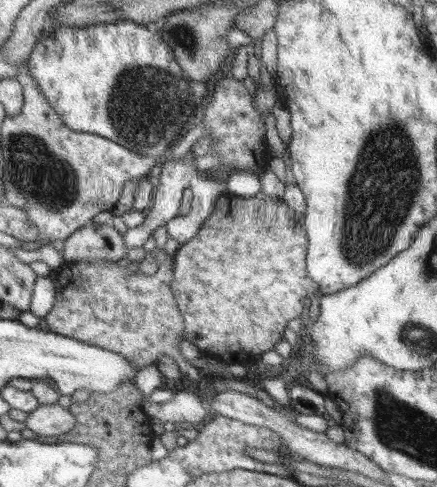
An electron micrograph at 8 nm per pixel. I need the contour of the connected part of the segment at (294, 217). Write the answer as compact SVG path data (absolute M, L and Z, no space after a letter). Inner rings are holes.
M261 192L255 194L253 198L239 198L239 196L231 196L227 194L227 202L229 202L229 210L215 210L199 228L197 236L191 238L189 242L185 242L171 258L173 258L173 294L177 298L177 306L181 306L181 316L185 320L185 340L189 340L193 346L199 348L201 354L209 354L215 356L217 362L241 362L241 360L257 360L259 354L273 350L275 342L281 342L281 332L287 326L289 320L297 318L303 312L303 304L301 300L311 296L313 292L319 292L319 284L313 282L309 278L307 272L307 248L309 248L309 240L305 234L305 228L301 226L301 214L295 212L293 208L289 208L283 198L273 198L273 196L263 196Z

